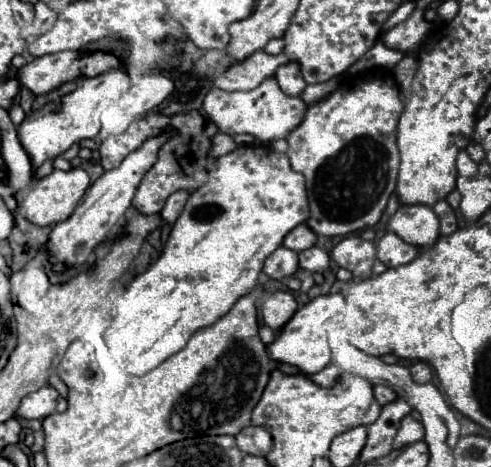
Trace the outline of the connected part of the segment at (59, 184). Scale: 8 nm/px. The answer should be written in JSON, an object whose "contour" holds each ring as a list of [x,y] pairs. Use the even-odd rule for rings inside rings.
{"contour":[[[73,168],[71,172],[53,170],[53,174],[37,180],[35,186],[29,190],[29,194],[25,196],[23,200],[25,218],[35,226],[53,226],[65,222],[73,214],[75,206],[79,204],[87,188],[89,188],[89,174],[85,170],[81,168]]]}

